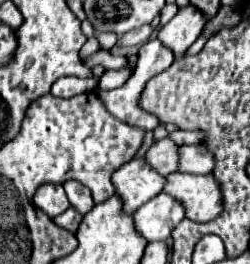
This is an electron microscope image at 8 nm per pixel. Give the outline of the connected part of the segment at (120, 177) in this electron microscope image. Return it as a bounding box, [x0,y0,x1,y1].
[113,157,165,213]

